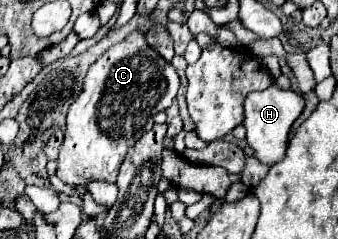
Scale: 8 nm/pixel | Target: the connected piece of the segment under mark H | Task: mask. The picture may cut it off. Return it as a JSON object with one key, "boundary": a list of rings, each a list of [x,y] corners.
{"boundary":[[[271,84],[269,88],[265,88],[261,92],[251,92],[245,98],[243,126],[247,128],[247,144],[255,150],[255,158],[259,162],[271,166],[285,156],[289,128],[299,118],[301,112],[303,112],[303,96],[293,90],[283,90],[277,84]]]}

